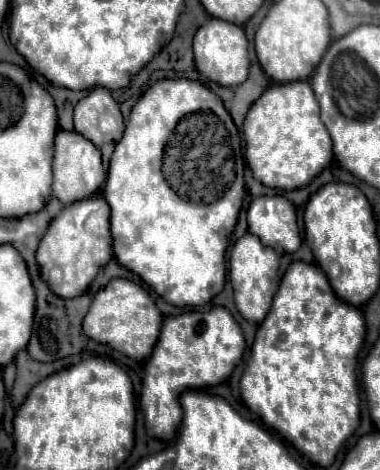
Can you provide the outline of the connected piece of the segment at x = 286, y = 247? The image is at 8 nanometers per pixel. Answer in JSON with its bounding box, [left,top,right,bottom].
[248,197,300,253]

